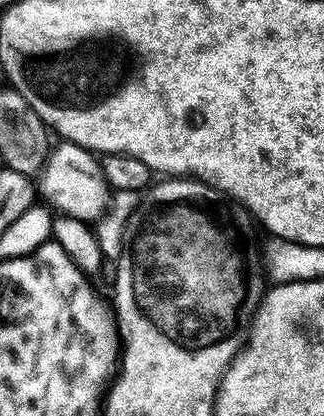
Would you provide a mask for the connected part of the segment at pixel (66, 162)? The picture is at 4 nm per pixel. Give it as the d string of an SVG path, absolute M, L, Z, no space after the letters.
M65 141L59 142L45 156L40 167L40 174L36 179L36 187L47 199L55 212L63 211L70 221L97 221L106 213L106 208L110 202L111 190L107 187L102 176L102 164L91 152L84 147L77 147L75 143Z

